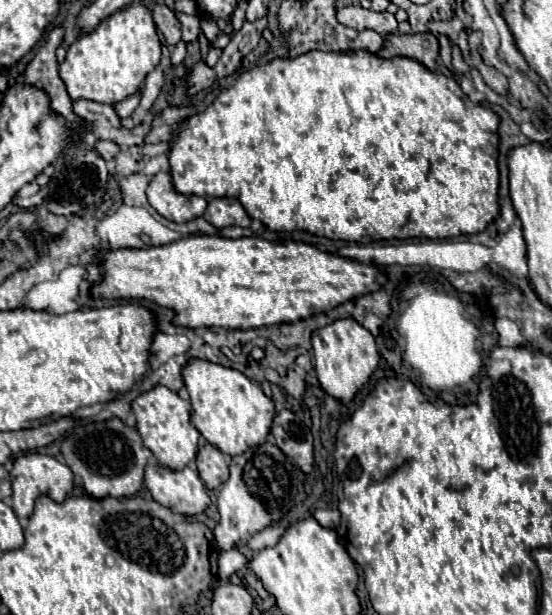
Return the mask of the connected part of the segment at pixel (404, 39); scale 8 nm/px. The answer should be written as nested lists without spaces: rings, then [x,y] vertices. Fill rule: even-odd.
[[[413,33],[413,35],[387,35],[383,49],[377,53],[383,59],[407,55],[417,59],[427,69],[435,69],[439,57],[439,41],[433,33]]]

